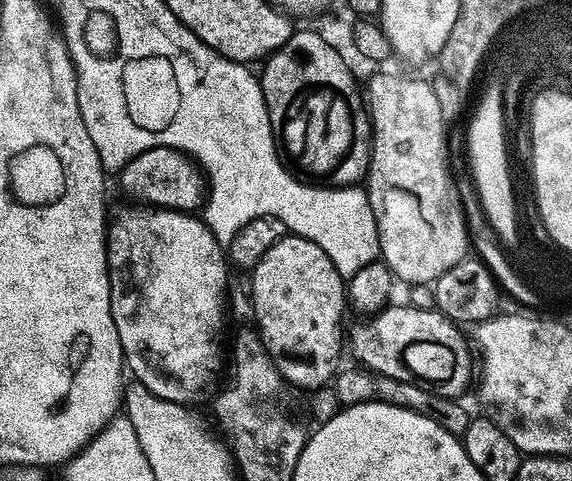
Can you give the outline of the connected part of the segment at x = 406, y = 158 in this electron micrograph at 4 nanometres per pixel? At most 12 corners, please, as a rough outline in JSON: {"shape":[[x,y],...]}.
{"shape":[[430,81],[365,86],[365,189],[392,275],[468,257]]}

